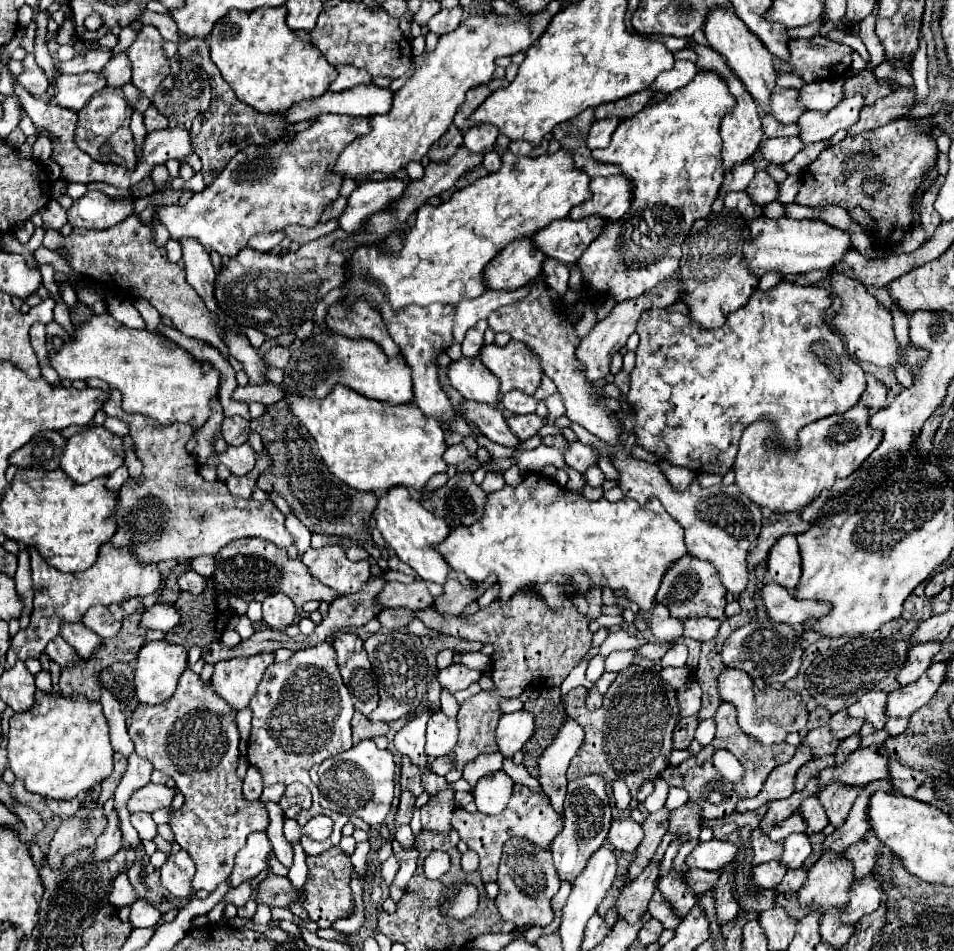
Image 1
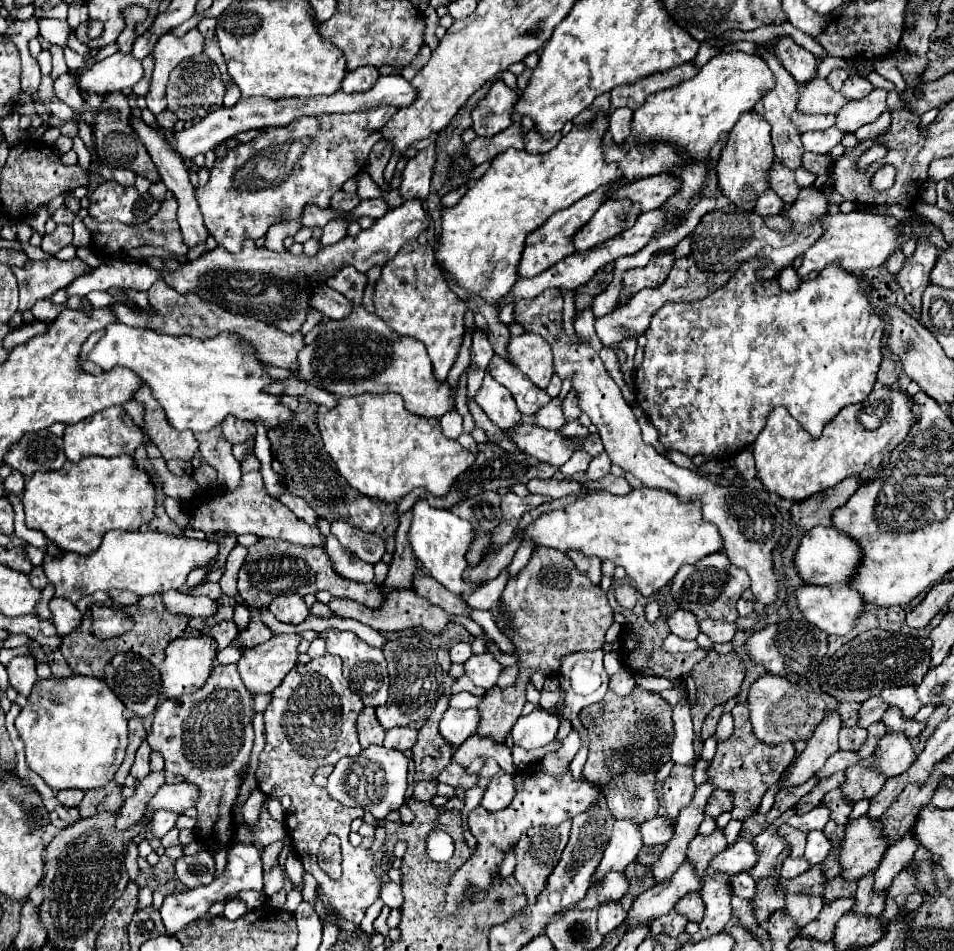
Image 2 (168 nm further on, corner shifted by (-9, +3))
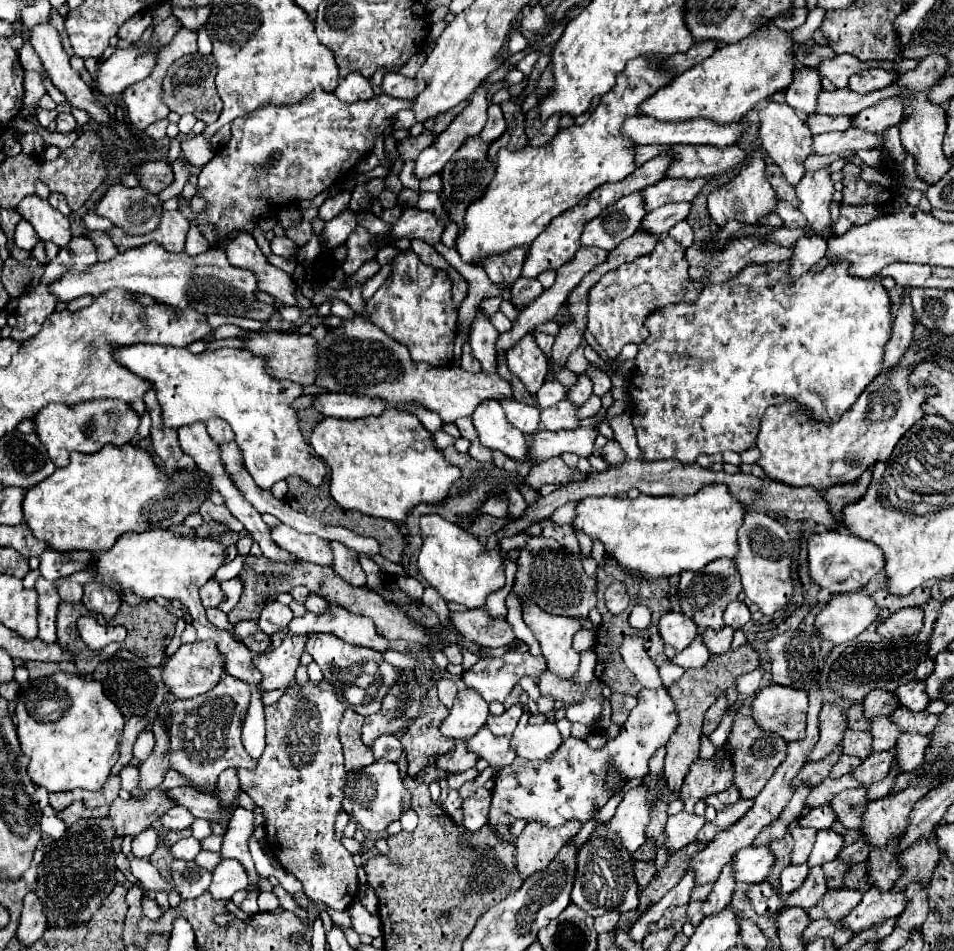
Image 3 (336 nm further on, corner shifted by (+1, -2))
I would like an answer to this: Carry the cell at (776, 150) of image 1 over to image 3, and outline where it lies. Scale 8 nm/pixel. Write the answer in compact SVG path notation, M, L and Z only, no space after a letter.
M853 127L849 131L831 131L813 137L813 151L817 155L845 155L855 149L875 149L877 145L883 145L881 133L867 133Z

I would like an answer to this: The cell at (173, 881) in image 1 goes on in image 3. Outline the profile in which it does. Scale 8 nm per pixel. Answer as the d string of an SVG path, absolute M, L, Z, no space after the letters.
M171 861L171 877L177 893L183 899L195 899L203 895L211 883L211 873L207 869L201 869L195 861Z

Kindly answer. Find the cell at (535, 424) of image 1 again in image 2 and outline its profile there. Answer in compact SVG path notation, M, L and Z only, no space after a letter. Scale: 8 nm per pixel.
M553 398L547 406L543 406L543 410L539 410L539 414L535 414L535 422L547 430L559 430L561 426L565 426L565 416L563 416L563 408L561 398Z

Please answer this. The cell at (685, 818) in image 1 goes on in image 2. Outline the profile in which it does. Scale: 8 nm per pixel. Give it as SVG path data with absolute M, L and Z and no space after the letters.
M715 790L715 794L707 802L705 814L717 818L721 812L731 812L733 810L733 796L727 790Z

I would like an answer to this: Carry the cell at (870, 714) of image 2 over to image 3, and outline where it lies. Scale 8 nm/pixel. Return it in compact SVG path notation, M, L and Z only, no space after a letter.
M875 689L863 699L863 707L865 707L865 711L863 711L865 719L873 719L877 715L891 715L899 707L899 703L893 693Z

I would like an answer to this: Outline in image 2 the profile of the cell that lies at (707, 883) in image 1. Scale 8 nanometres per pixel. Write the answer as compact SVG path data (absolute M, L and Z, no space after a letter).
M747 872L731 876L731 888L733 888L733 894L737 894L737 896L741 896L745 900L755 898L755 880Z

